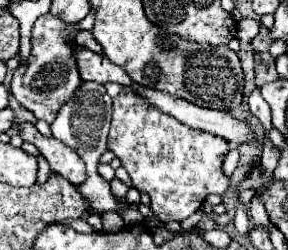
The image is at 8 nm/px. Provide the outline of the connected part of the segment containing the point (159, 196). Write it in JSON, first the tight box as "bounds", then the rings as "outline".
{"bounds":[108,87,230,221],"outline":[[[128,87],[112,103],[108,149],[120,159],[134,187],[150,195],[150,207],[162,221],[182,221],[196,213],[208,195],[224,195],[230,187],[230,179],[222,169],[230,145],[222,137],[176,121]]]}

